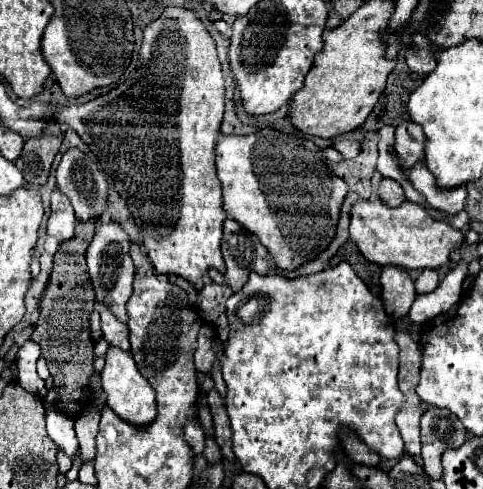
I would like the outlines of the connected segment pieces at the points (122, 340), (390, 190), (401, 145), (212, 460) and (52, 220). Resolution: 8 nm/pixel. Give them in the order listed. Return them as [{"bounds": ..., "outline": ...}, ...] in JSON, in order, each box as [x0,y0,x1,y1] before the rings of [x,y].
[{"bounds":[97,304,130,351],"outline":[[[97,304],[97,310],[101,314],[103,338],[109,344],[113,344],[113,346],[130,351],[129,328],[127,328],[127,324],[123,324],[115,314],[111,314],[105,304]]]},{"bounds":[379,178,407,208],"outline":[[[383,178],[383,180],[381,180],[379,198],[381,198],[387,206],[391,206],[391,208],[397,208],[397,206],[401,206],[401,204],[407,200],[401,184],[395,182],[395,180],[391,180],[391,178]]]},{"bounds":[395,120,425,166],"outline":[[[411,120],[403,122],[395,130],[395,150],[403,164],[413,166],[417,160],[423,160],[423,148],[425,148],[425,138],[423,138],[423,128],[419,124],[411,124]]]},{"bounds":[205,438,221,464],"outline":[[[207,438],[207,446],[205,446],[205,458],[207,458],[207,462],[209,464],[217,464],[217,462],[221,462],[221,450],[219,450],[219,446],[215,444],[215,440],[213,438]]]},{"bounds":[47,188,77,242],"outline":[[[59,188],[51,194],[51,216],[47,220],[47,234],[57,238],[59,242],[65,242],[73,236],[77,224],[77,216],[67,200],[67,196],[61,196]]]}]

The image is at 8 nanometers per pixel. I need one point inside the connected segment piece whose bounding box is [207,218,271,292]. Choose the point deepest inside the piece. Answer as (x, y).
(242, 251)

